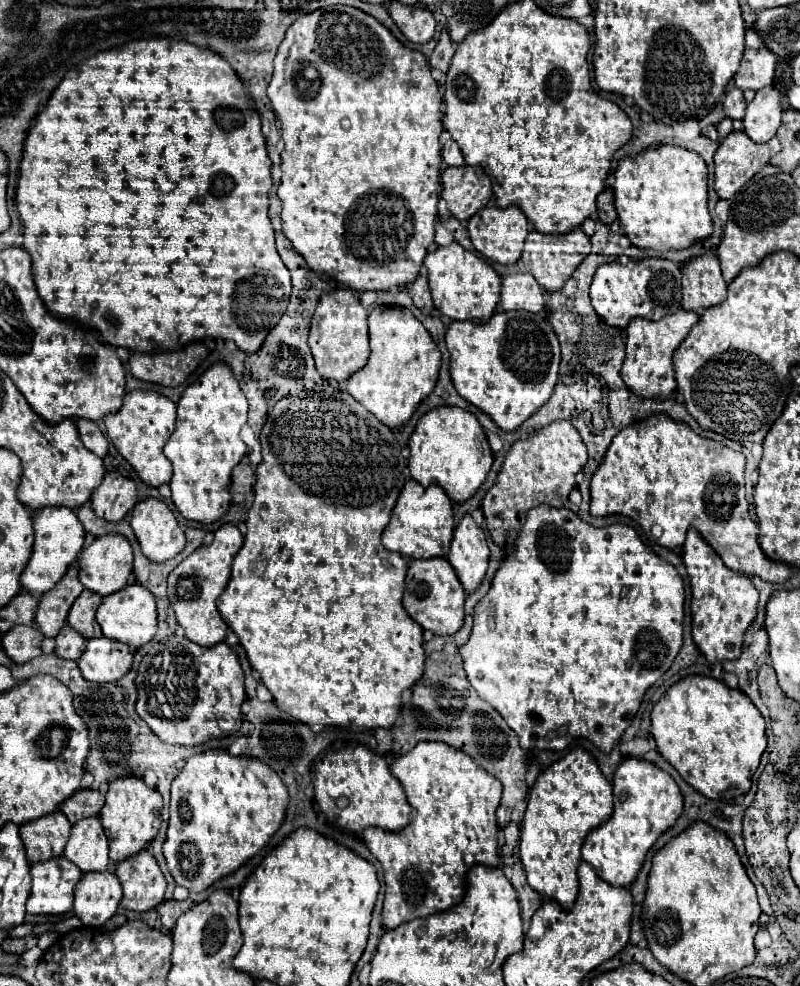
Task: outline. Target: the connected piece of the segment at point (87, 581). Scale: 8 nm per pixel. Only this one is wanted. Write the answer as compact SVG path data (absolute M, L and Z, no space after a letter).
M116 533L100 535L80 551L78 565L80 565L78 579L86 589L90 589L90 591L94 591L102 597L110 595L114 591L122 589L128 583L128 575L132 573L132 547L130 547L130 541L124 535L116 535Z

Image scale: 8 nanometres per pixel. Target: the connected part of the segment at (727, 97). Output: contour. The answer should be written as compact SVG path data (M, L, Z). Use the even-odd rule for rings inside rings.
M728 85L724 93L724 111L730 119L744 119L746 101L744 101L742 91L736 85Z

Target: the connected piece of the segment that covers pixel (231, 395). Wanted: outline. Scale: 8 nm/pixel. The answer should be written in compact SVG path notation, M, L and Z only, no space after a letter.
M222 361L214 363L210 369L206 369L182 393L182 397L178 401L176 427L174 427L174 433L170 435L170 439L164 445L164 455L174 465L174 473L172 473L172 479L170 479L172 501L186 519L200 521L200 523L212 523L226 513L226 509L230 505L230 493L226 491L226 487L230 483L230 473L246 453L246 445L238 437L240 427L246 423L246 413L248 413L248 401L246 401L246 397L240 389L232 369Z

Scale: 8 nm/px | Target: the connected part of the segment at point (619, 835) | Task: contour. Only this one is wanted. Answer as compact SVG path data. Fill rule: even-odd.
M624 757L614 773L614 813L608 821L586 835L582 859L596 867L608 883L626 887L636 879L648 849L682 813L682 795L676 781L646 759Z

